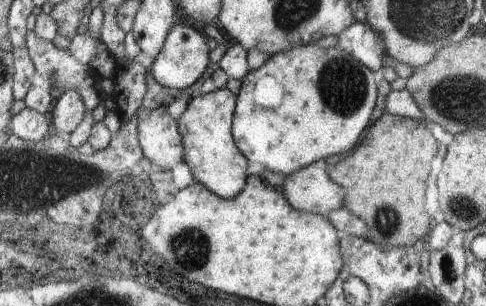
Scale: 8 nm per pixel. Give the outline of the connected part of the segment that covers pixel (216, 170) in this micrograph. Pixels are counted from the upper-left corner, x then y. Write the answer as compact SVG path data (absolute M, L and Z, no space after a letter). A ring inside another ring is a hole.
M216 89L211 93L192 97L178 120L183 138L184 162L191 168L196 182L223 199L238 197L249 177L246 174L246 158L236 148L231 131L235 104L236 96L229 89Z

